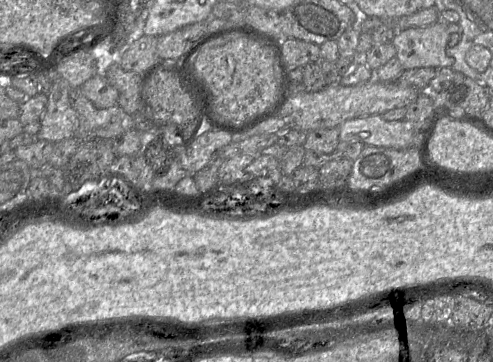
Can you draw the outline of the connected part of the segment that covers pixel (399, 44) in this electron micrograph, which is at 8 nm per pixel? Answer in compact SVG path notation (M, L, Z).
M439 20L426 27L397 31L392 44L404 70L415 68L451 68L454 59L447 55L447 23Z

